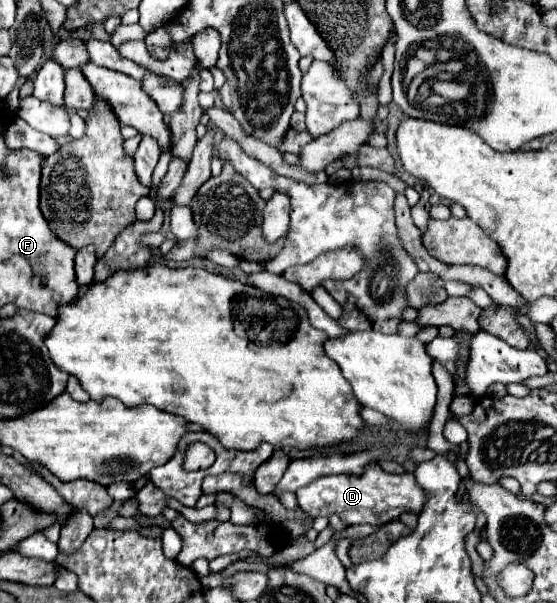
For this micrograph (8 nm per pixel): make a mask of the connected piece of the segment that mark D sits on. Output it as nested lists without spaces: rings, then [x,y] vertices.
[[[367,463],[361,475],[325,475],[311,481],[311,485],[297,489],[297,503],[311,517],[329,517],[337,513],[345,525],[381,525],[385,521],[399,519],[401,513],[419,515],[427,503],[427,493],[419,487],[413,473],[391,475],[385,473],[377,463]]]

